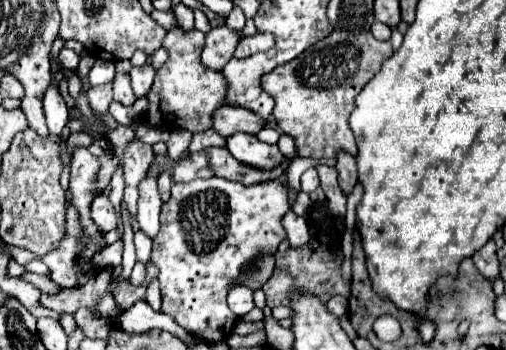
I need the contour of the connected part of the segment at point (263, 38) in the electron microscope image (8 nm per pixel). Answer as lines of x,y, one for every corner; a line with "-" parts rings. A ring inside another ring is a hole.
257,32
255,36
249,36
249,38
243,38
235,50
235,56
237,58
247,58
251,54
257,54
257,52
265,52
269,48
275,46
275,38
273,34
269,32

